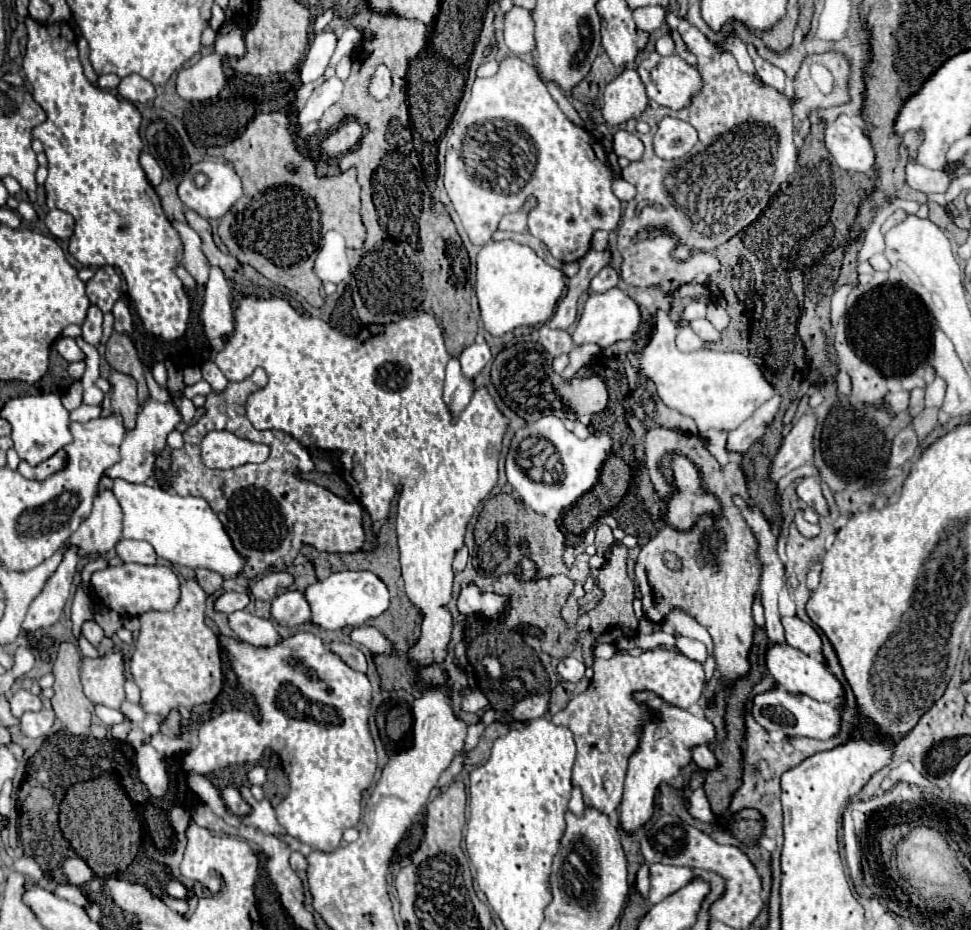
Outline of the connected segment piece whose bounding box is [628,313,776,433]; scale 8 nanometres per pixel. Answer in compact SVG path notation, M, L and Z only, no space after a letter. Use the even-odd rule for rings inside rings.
M658 313L650 343L640 353L630 353L628 359L656 383L658 395L668 407L696 421L700 433L708 429L732 431L746 421L746 415L752 415L756 407L776 395L776 389L766 381L764 373L754 369L752 359L742 353L710 349L694 353L678 351L673 331L677 329L666 313Z

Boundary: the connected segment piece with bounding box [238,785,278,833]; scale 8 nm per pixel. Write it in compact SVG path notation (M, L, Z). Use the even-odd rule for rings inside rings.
M242 785L242 787L238 787L238 789L240 789L242 797L246 799L246 803L252 807L252 813L246 815L246 817L242 817L242 823L252 825L252 827L258 827L258 829L264 831L264 833L274 831L274 827L276 827L278 821L274 821L276 815L274 815L274 807L270 805L270 801L268 801L268 799L256 801L256 799L252 797L252 793L250 793L250 787L246 787L246 785Z

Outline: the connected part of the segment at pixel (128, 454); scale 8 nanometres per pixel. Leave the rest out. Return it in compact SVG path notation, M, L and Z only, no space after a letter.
M146 399L146 403L142 405L138 419L136 419L136 427L130 429L120 445L120 463L108 467L104 471L104 477L110 479L124 479L128 483L144 483L148 477L152 477L154 471L154 463L156 457L164 451L166 447L166 437L168 433L182 421L180 411L176 409L174 403L158 403L152 399Z

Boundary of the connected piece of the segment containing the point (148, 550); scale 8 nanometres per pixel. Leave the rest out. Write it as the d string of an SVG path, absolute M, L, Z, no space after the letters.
M122 539L116 545L118 557L124 563L142 563L142 565L154 565L158 561L158 555L154 551L154 547L146 541L130 541L130 539Z

